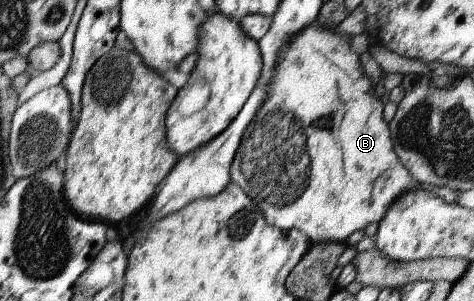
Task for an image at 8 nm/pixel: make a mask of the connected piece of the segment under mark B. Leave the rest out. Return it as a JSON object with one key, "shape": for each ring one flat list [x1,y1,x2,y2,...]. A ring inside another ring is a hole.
{"shape":[[331,19,331,25,324,26,320,21,313,20,305,29,289,40,286,50,278,57,278,62,274,67,274,74,268,81,265,99,259,107,253,122,245,130,244,139,236,149,230,167,230,181,237,183,251,199,257,203,259,209,264,213,266,220,282,230,297,228,307,234,311,245,321,242,343,242,354,231,365,229,369,223,379,223,388,210,388,207,403,193,411,188,425,188,416,182,411,172,401,163,399,156,395,153,393,140,390,136,388,123,384,120,384,105,381,97,375,95,375,87,371,78,364,72,359,54,352,49,350,44,351,34,343,34,338,29,339,22]]}

